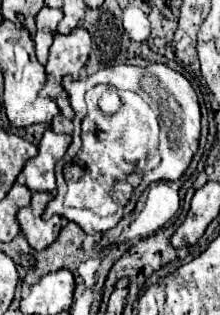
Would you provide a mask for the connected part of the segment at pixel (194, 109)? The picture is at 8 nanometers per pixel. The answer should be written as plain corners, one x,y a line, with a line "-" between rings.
154,63
154,65
148,65
148,67
132,67
132,65
118,65
118,67
108,67
108,69
102,69
90,77
82,77
82,79
64,79
64,91
68,93
68,99
70,99
70,105
74,109
74,133
72,133
72,145
68,147
70,153
74,153
74,149
80,149
80,123
86,115
86,103
84,103
84,93
90,91
92,87
96,85
112,85
116,89
128,89
128,91
134,91
138,95
142,95
142,99
152,107
152,111
158,115
158,121
160,121
160,155
162,155
162,161
160,165
150,171
140,189
136,191
136,195
148,187
150,183
154,181
176,181
182,177
182,173
188,169
194,153
198,151
198,139
200,139
200,105
198,105
198,97
196,97
196,91
192,89
192,85
188,83
186,77
182,77
178,71
166,67
166,65
160,65
160,63

